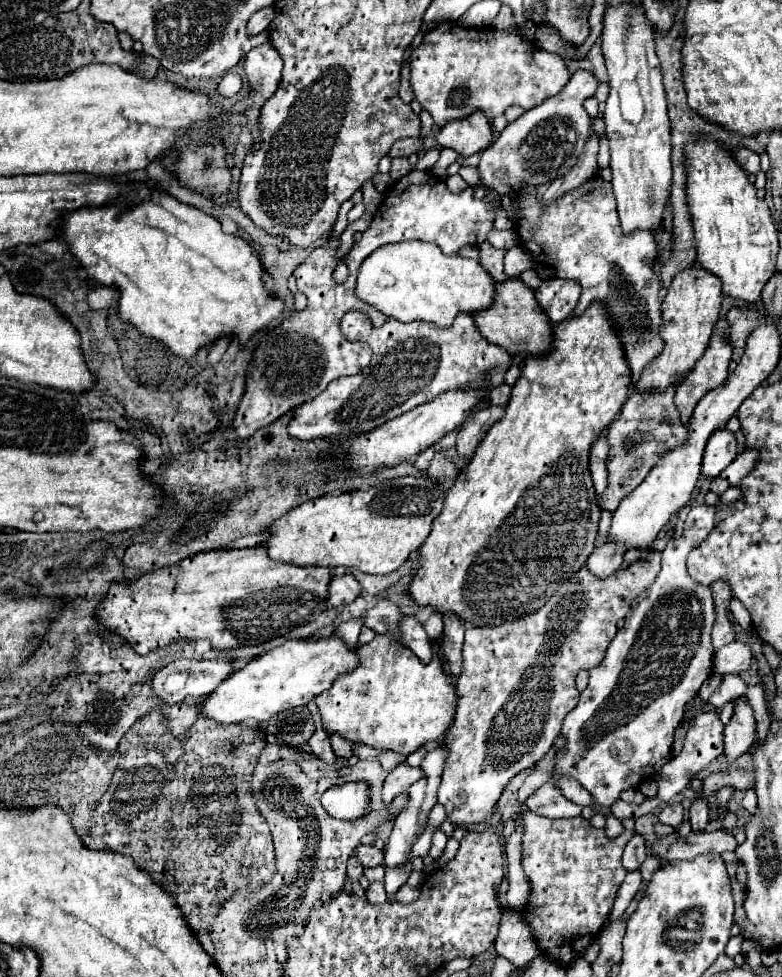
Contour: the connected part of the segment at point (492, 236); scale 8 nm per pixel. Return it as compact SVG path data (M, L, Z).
M491 228L489 234L487 234L487 240L489 240L495 248L499 248L499 250L509 250L509 248L513 248L513 246L519 244L515 228L511 228L511 230L497 230L497 228Z

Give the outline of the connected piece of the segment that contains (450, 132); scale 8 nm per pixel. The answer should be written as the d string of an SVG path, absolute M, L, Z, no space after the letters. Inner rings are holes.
M471 114L463 122L451 122L441 126L435 134L437 142L445 148L453 148L461 156L471 156L485 150L493 140L491 124L485 114Z

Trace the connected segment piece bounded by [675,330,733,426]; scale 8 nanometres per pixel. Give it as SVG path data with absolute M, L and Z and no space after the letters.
M715 330L703 358L687 374L687 378L677 386L675 406L681 414L681 422L687 426L697 402L713 388L723 386L727 380L727 368L731 360L733 346L727 342L727 334Z

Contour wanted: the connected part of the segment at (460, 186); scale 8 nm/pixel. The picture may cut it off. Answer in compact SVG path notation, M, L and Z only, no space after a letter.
M453 174L453 176L449 176L449 178L445 180L445 186L447 186L453 194L459 194L459 192L463 192L463 190L467 188L467 182L465 182L459 174Z

